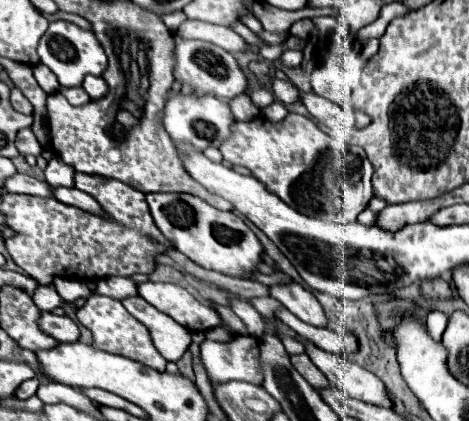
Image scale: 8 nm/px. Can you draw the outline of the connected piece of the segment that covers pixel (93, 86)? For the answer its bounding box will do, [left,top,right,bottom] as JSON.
[82,76,108,100]

